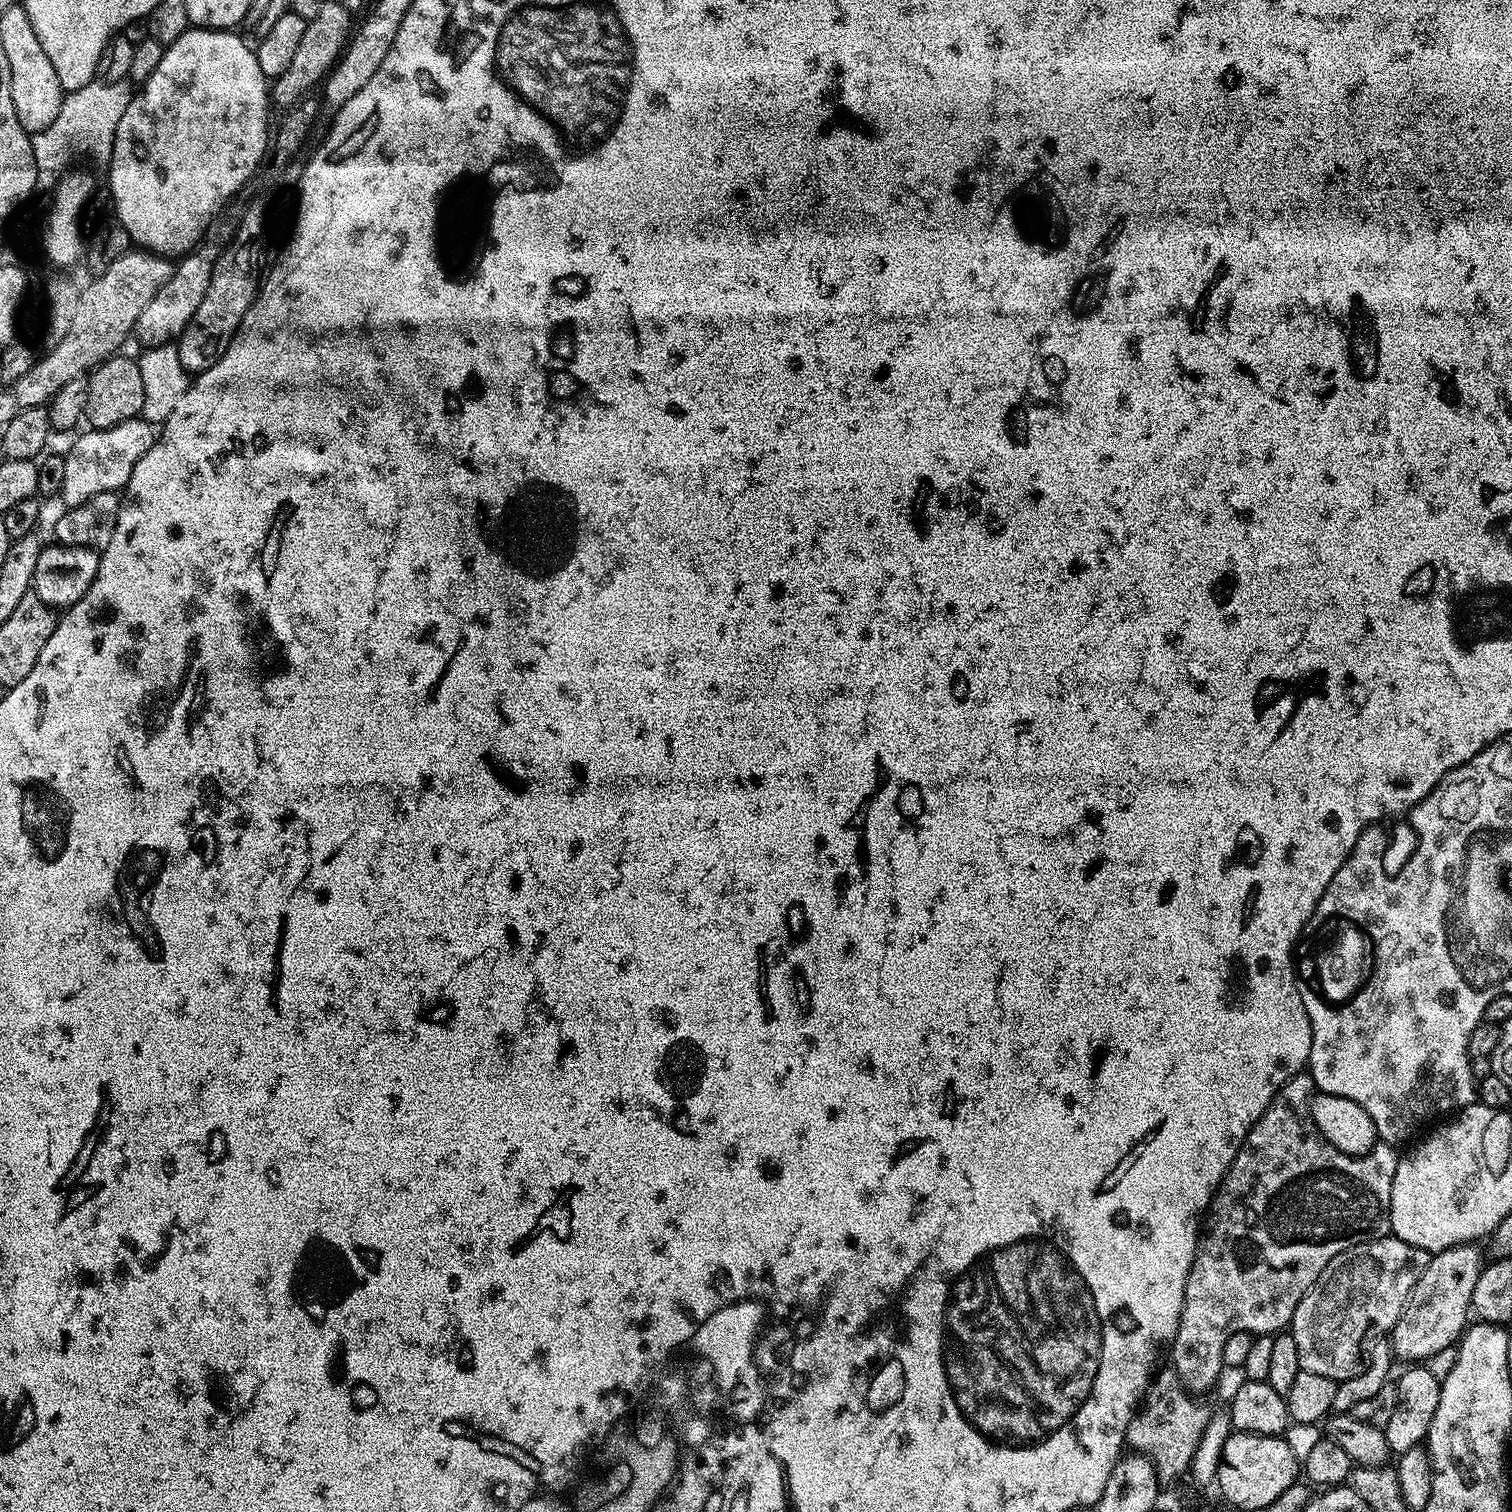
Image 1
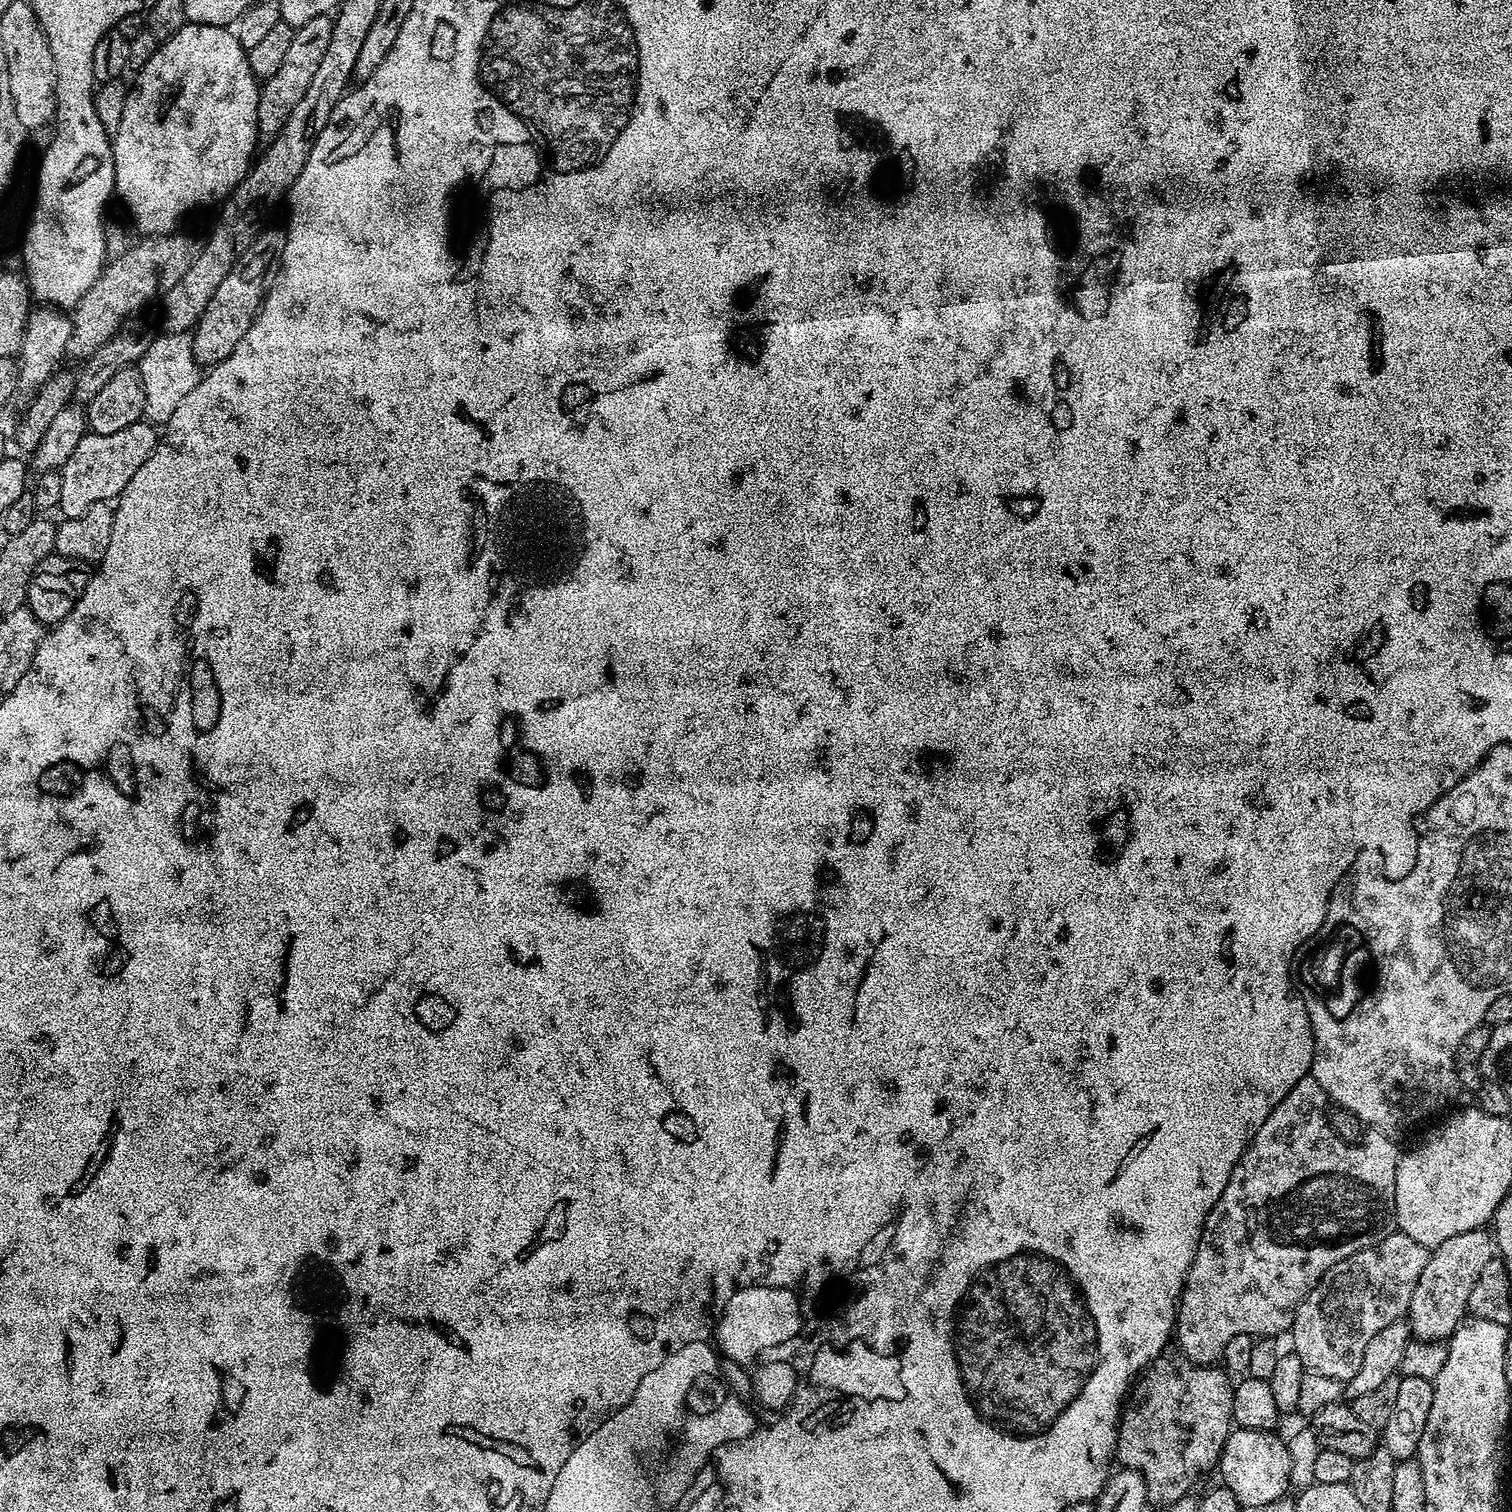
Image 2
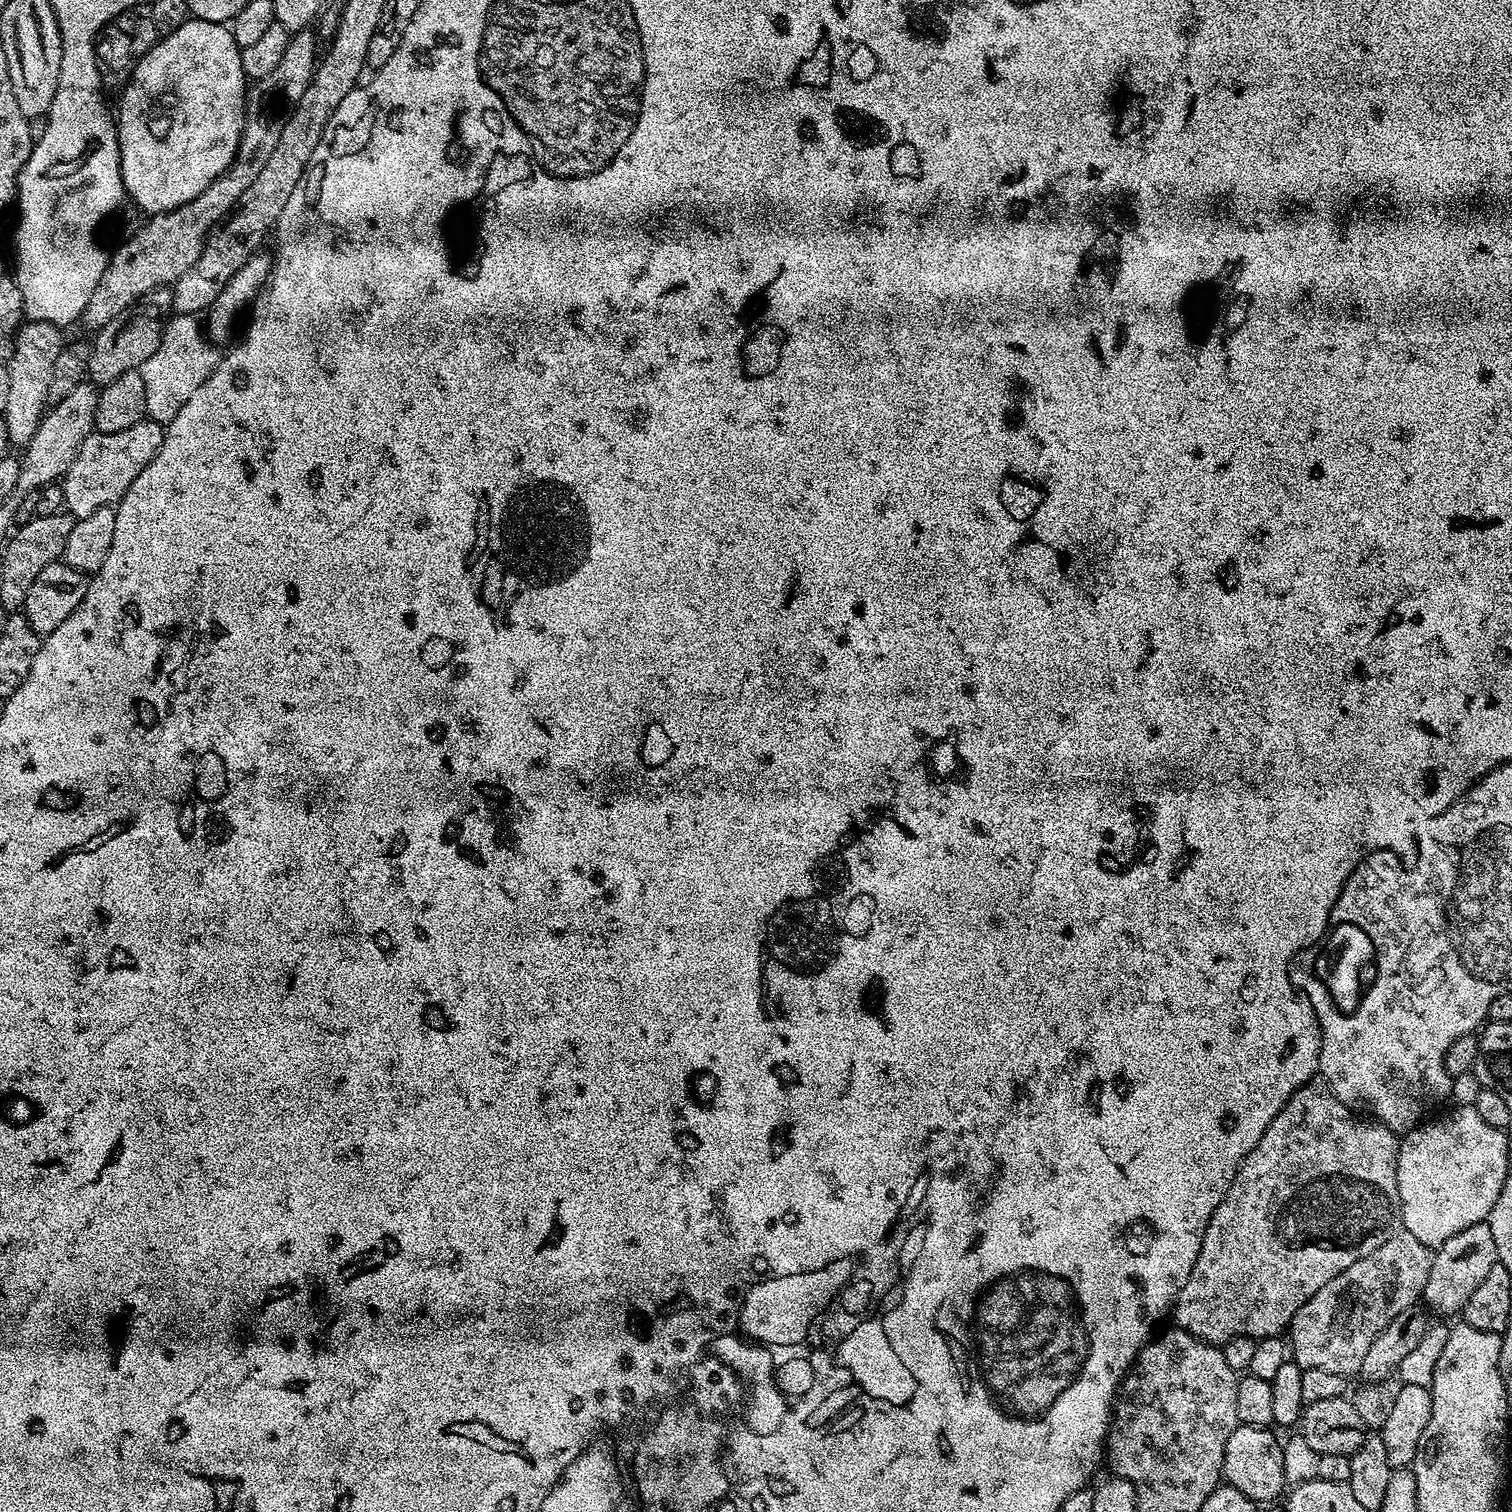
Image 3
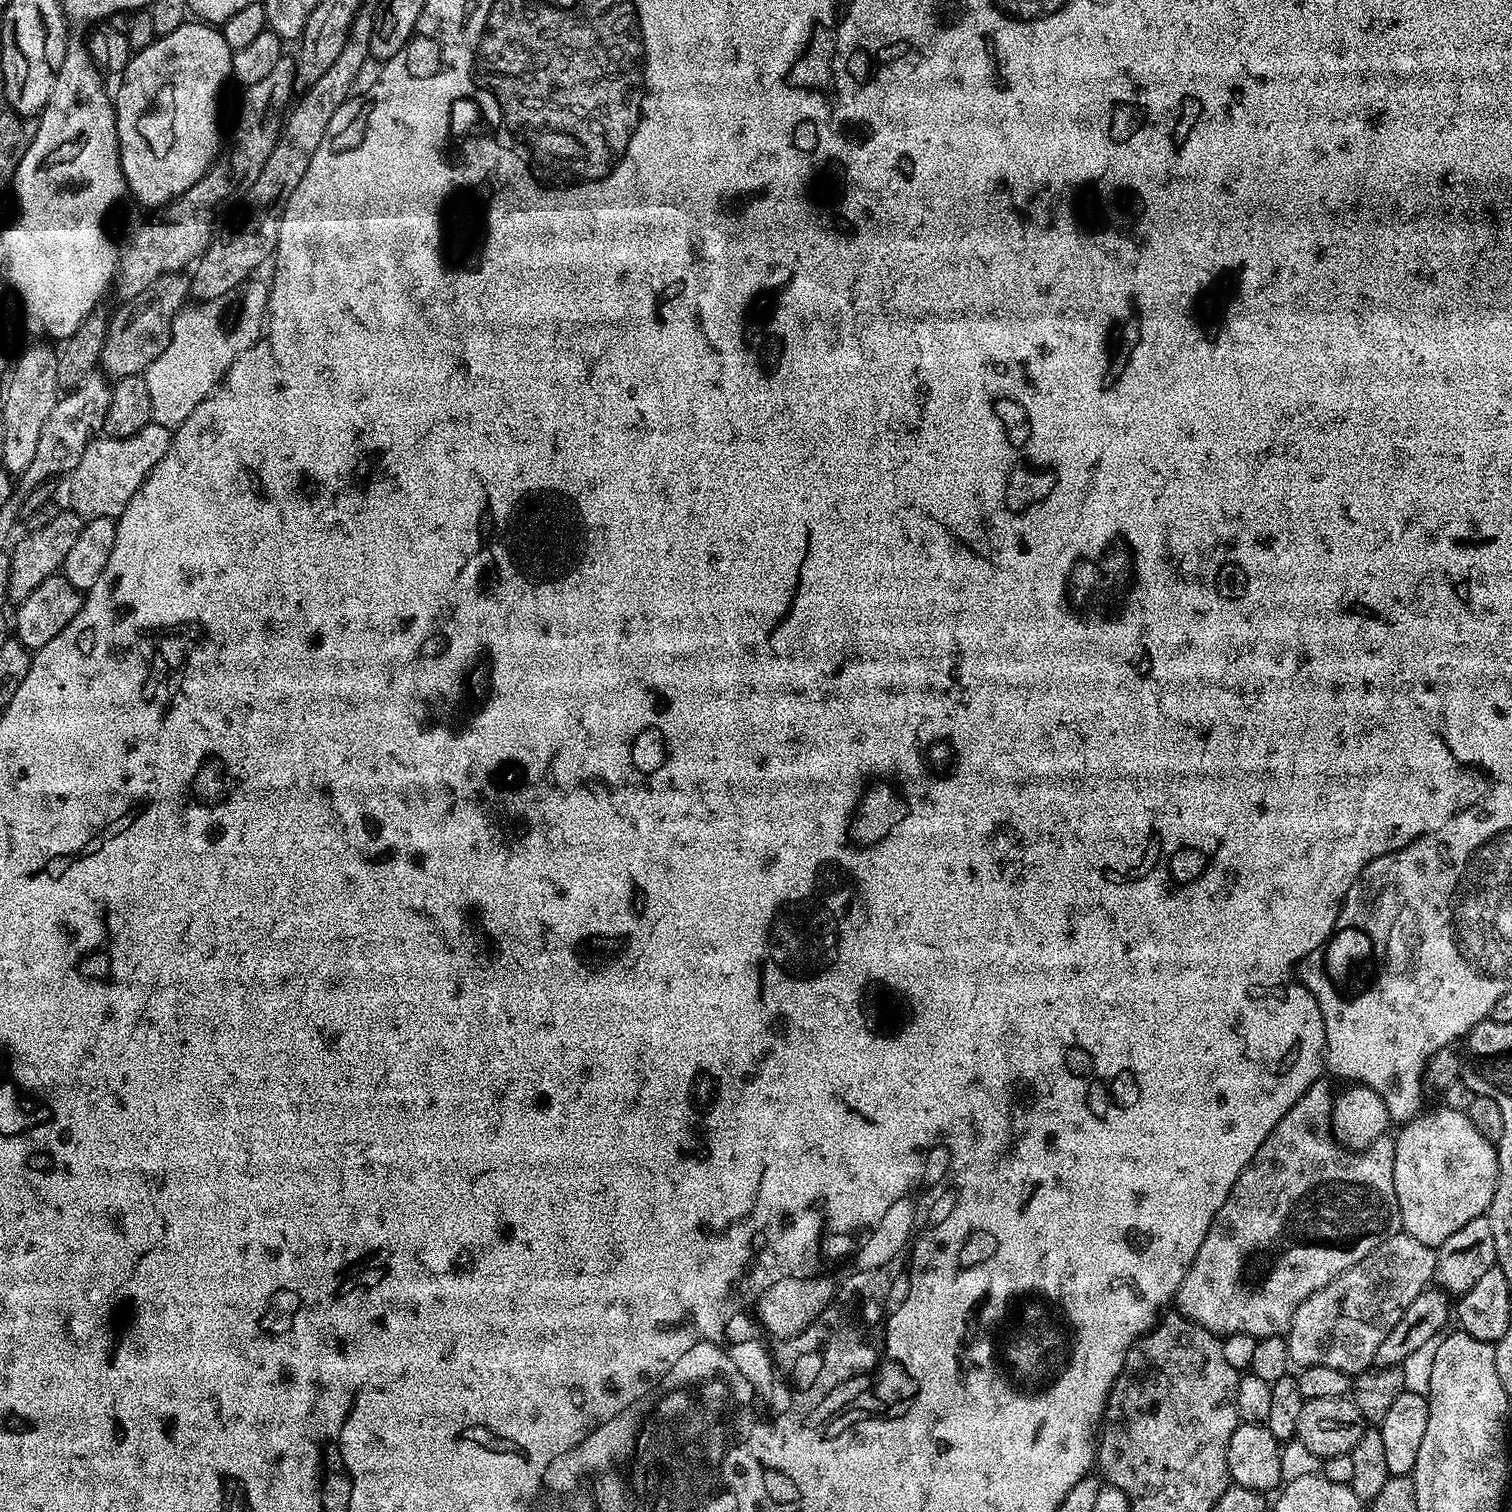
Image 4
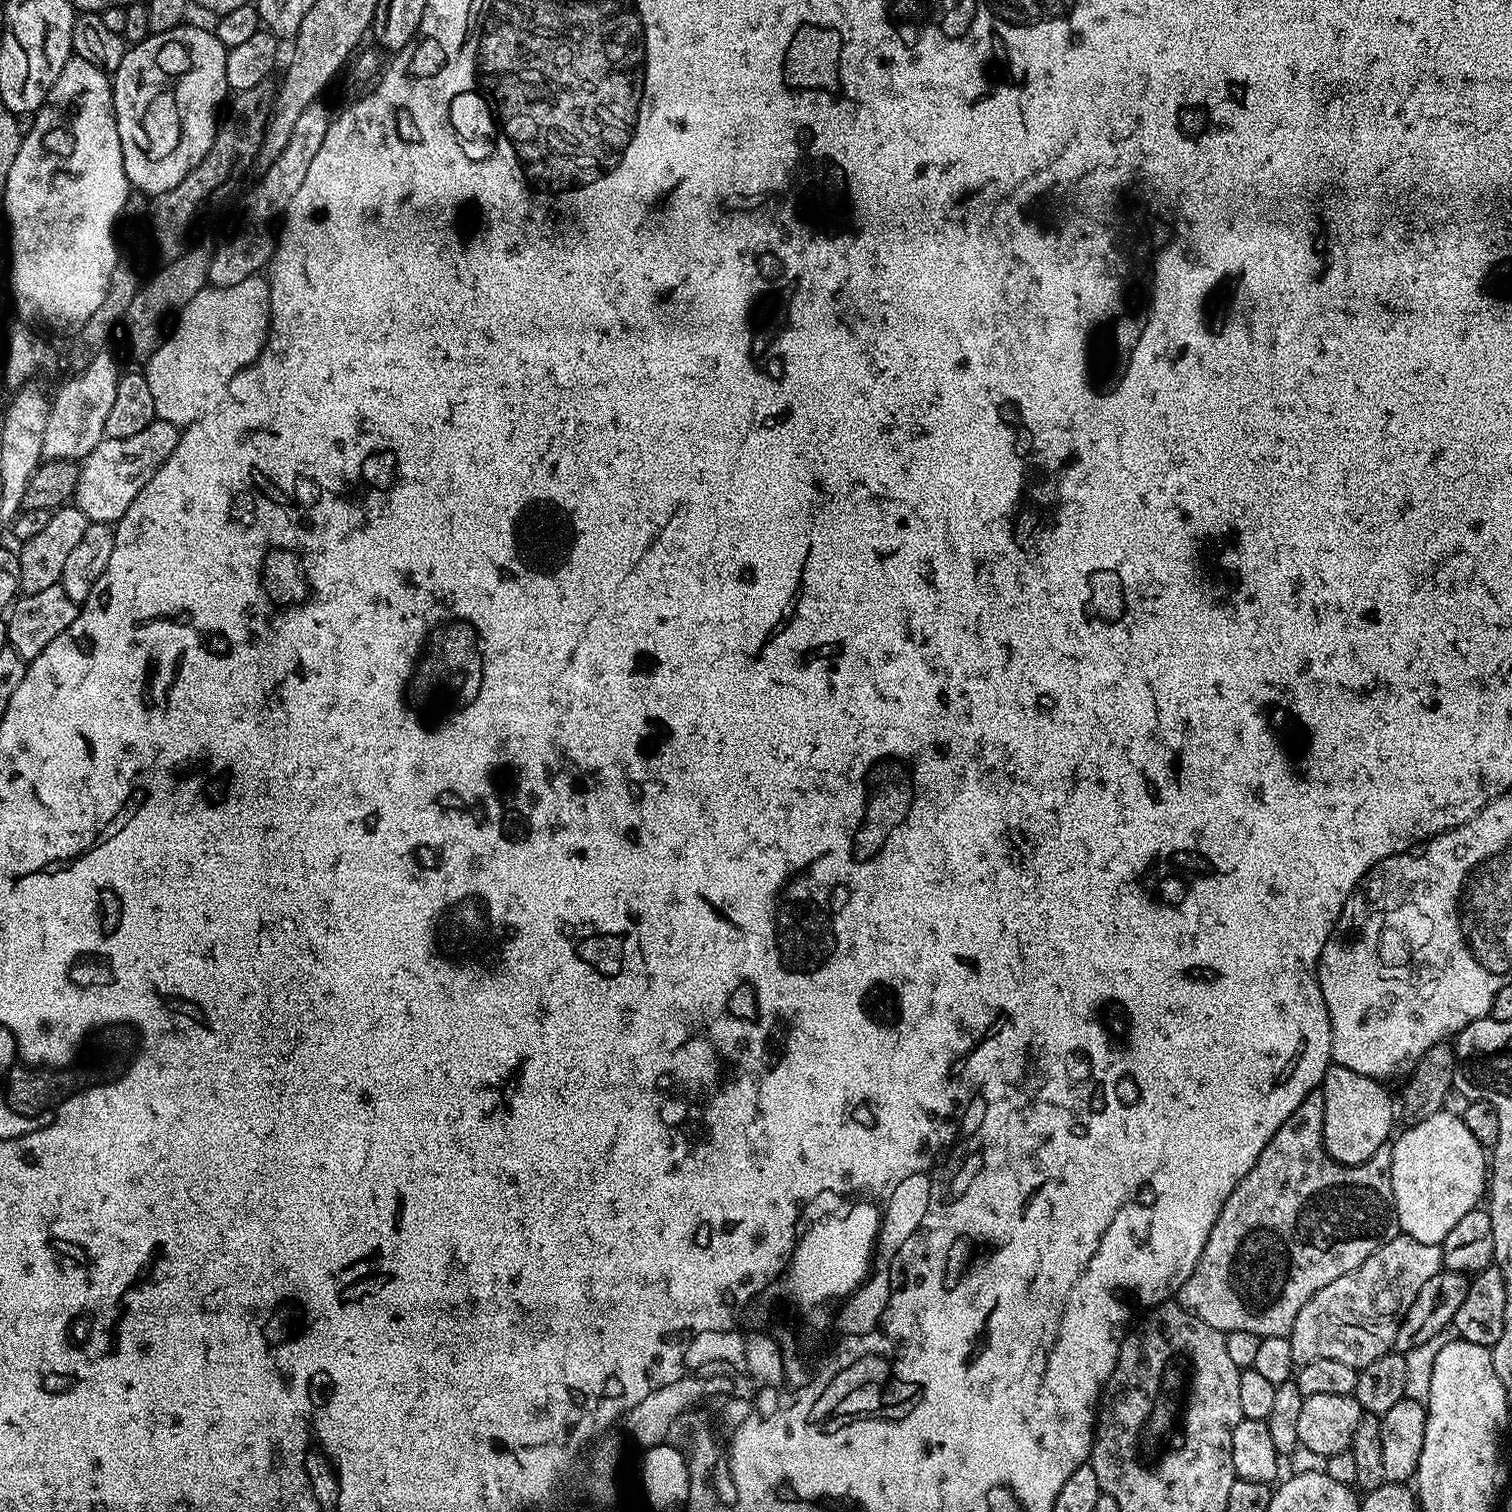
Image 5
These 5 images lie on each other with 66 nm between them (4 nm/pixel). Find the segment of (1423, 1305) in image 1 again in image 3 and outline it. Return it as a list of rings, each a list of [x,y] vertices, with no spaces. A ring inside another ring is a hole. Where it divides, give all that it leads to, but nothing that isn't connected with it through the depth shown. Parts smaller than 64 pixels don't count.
[[[1486,1222],[1466,1226],[1466,1230],[1454,1234],[1446,1243],[1435,1249],[1430,1278],[1426,1278],[1423,1303],[1428,1303],[1427,1307],[1433,1313],[1436,1311],[1440,1315],[1437,1317],[1440,1318],[1448,1318],[1444,1316],[1452,1316],[1455,1312],[1456,1315],[1463,1313],[1466,1302],[1470,1302],[1470,1294],[1474,1294],[1474,1289],[1482,1283],[1482,1278],[1486,1278],[1490,1266],[1497,1263],[1494,1234],[1490,1234],[1490,1226]]]

